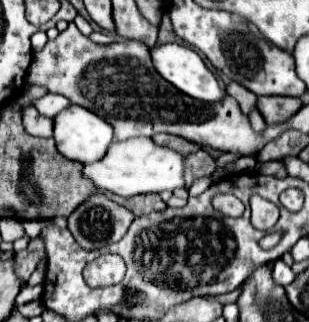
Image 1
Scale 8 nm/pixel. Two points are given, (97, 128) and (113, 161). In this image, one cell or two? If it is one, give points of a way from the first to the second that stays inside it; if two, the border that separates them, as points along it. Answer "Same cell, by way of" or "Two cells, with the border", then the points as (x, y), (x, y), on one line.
Two cells, with the border (83, 165), (101, 160), (106, 155), (106, 152), (108, 151), (110, 144), (112, 144), (114, 140)

